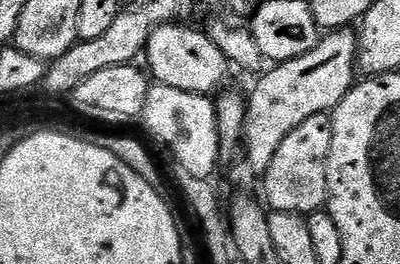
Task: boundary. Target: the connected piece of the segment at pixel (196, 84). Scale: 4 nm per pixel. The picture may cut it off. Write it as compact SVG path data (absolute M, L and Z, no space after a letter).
M176 22L160 26L147 40L143 58L144 61L149 61L147 70L156 85L209 96L222 89L221 81L231 71L231 63L223 56L223 52L219 52L219 48L215 48L215 44L211 44L204 29L192 30L191 27L192 25Z

